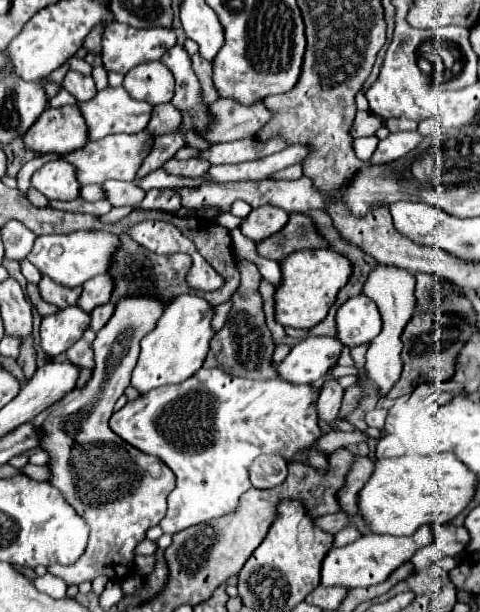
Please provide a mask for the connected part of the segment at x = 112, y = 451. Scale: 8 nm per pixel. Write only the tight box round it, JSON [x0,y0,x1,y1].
[32,297,176,585]

